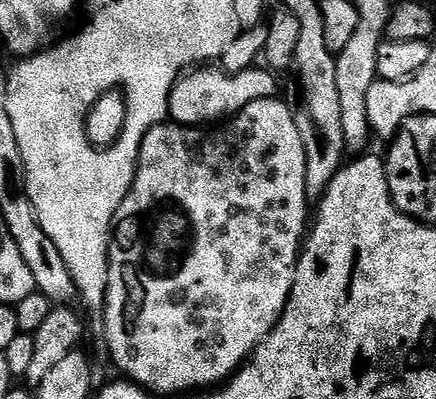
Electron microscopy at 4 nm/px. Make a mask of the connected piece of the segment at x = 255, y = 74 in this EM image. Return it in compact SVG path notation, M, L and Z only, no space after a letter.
M213 65L204 69L190 70L188 74L177 80L173 91L169 94L169 119L180 123L183 127L217 125L247 109L251 101L274 98L278 94L278 76L272 70L260 71L259 68L260 66L254 65L249 70L233 74Z

